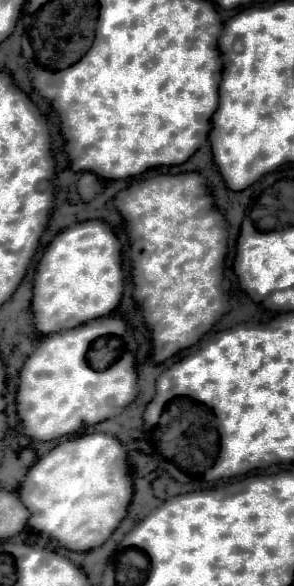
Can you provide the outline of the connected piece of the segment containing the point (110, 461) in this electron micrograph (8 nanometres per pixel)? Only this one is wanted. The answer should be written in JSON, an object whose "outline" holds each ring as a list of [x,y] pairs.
{"outline":[[[99,432],[57,444],[49,454],[45,454],[39,462],[29,468],[19,488],[19,498],[23,500],[23,506],[31,512],[31,520],[27,522],[27,526],[35,532],[47,534],[51,540],[59,542],[63,548],[73,552],[87,552],[99,548],[125,518],[131,496],[133,482],[127,472],[125,452],[115,436]]]}

